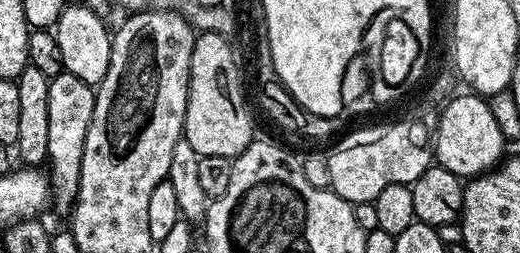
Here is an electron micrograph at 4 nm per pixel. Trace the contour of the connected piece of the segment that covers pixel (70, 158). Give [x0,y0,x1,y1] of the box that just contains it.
[46,71,96,214]

